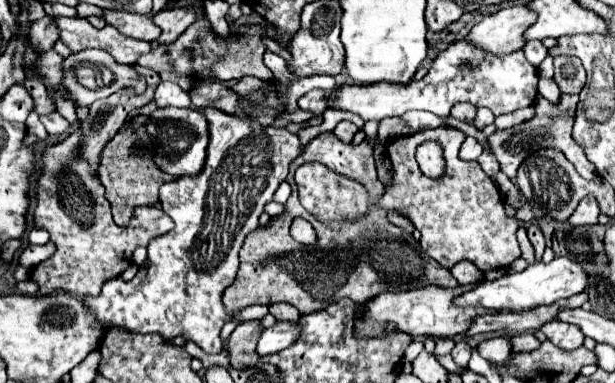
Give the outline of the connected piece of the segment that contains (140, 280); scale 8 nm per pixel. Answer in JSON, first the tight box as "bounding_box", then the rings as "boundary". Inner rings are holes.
{"bounding_box":[85,109,299,353],"boundary":[[[203,109],[211,127],[211,147],[207,149],[207,167],[199,179],[175,179],[161,185],[159,199],[163,211],[173,219],[175,229],[153,239],[149,243],[149,259],[139,267],[137,275],[131,281],[120,277],[110,279],[103,285],[103,291],[97,297],[85,297],[89,311],[95,311],[99,319],[112,325],[124,327],[133,333],[159,333],[165,339],[175,339],[185,335],[197,343],[205,353],[221,353],[223,339],[221,329],[231,319],[261,319],[267,315],[267,305],[253,305],[243,309],[239,315],[229,317],[223,311],[221,295],[227,285],[233,283],[233,275],[239,269],[239,249],[245,237],[257,229],[259,215],[265,205],[273,199],[279,183],[285,181],[291,161],[299,155],[299,137],[291,135],[287,129],[259,127],[257,123],[247,123],[239,115],[221,115],[221,111]]]}

